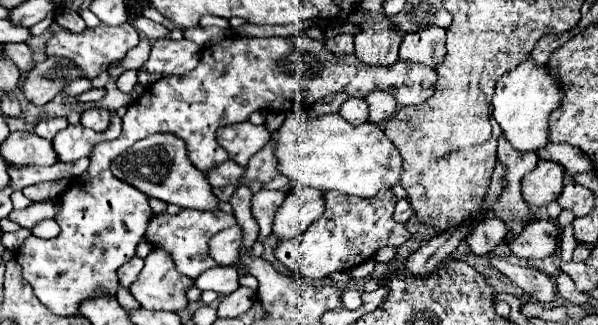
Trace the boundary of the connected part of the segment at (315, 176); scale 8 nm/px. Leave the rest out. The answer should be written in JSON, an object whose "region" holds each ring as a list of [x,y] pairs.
{"region":[[[287,112],[282,126],[273,133],[272,139],[276,140],[276,154],[280,162],[280,172],[290,176],[294,184],[312,186],[320,190],[340,190],[344,194],[360,196],[360,198],[374,198],[380,190],[394,188],[402,178],[402,156],[392,140],[384,134],[378,124],[365,122],[360,126],[348,124],[340,114],[320,116],[320,118],[304,118],[304,121],[294,112]]]}

